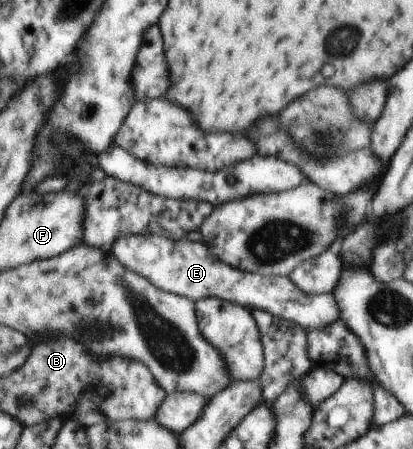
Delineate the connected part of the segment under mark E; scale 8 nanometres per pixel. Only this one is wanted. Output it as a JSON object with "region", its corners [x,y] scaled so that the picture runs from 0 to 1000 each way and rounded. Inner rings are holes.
{"region":[[[380,521],[298,523],[271,543],[269,563],[308,599],[329,604],[346,617],[361,619],[370,635],[402,650],[446,657],[470,673],[494,668],[496,664],[535,664],[574,673],[605,688],[627,686],[729,726],[746,746],[753,739],[785,735],[826,710],[826,686],[809,653],[748,657],[729,648],[700,615],[639,615],[630,608],[593,604],[574,592],[554,590],[554,584],[535,581],[535,575],[513,561],[508,546],[496,537],[419,535]]]}

